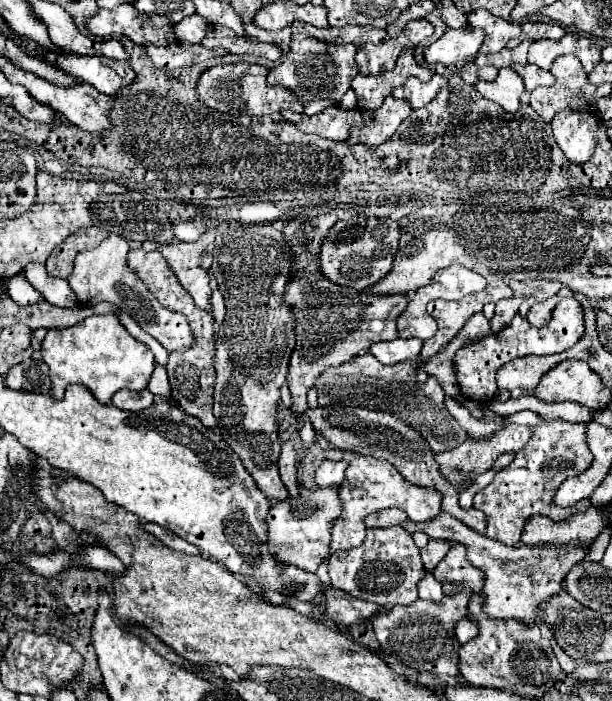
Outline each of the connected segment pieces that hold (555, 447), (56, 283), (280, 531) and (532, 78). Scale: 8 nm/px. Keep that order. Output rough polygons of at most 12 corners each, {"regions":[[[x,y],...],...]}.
{"regions":[[[541,419],[514,462],[474,496],[484,534],[520,542],[568,476],[592,464],[586,424]],[[44,264],[24,268],[30,284],[62,308],[78,306],[66,280],[46,274]],[[338,486],[304,488],[268,512],[268,548],[306,572],[330,556]],[[526,64],[512,68],[522,76],[524,86],[532,92],[538,86],[554,84],[550,72]]]}

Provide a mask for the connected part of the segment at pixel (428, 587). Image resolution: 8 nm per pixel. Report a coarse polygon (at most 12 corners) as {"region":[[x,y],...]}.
{"region":[[430,572],[418,584],[418,597],[433,602],[443,598],[442,586]]}

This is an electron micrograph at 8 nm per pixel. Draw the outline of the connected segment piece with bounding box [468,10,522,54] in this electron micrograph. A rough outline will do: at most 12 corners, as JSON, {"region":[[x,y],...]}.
{"region":[[476,10],[468,16],[472,28],[486,38],[480,52],[498,52],[522,28]]}

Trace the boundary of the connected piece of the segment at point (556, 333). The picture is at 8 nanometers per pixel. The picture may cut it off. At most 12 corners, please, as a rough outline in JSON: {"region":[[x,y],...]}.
{"region":[[562,300],[544,328],[520,314],[458,350],[464,398],[496,398],[496,372],[526,354],[556,354],[584,334],[582,306]]}

